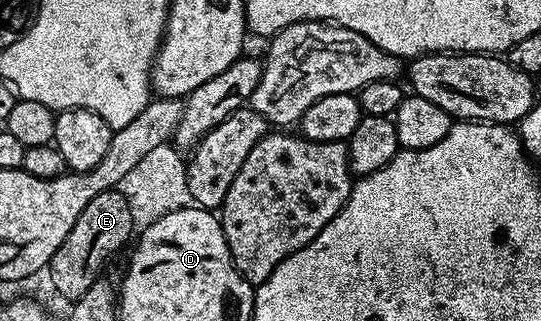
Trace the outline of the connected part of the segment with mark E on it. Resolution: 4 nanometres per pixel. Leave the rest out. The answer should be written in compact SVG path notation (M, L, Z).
M120 188L97 193L95 199L91 199L91 203L83 207L83 215L75 219L75 227L67 231L67 239L59 243L59 251L51 255L47 274L49 273L49 281L53 284L54 291L59 296L66 297L66 302L69 303L87 295L90 287L102 276L101 268L108 263L109 256L119 252L125 244L128 246L134 233L131 210Z

